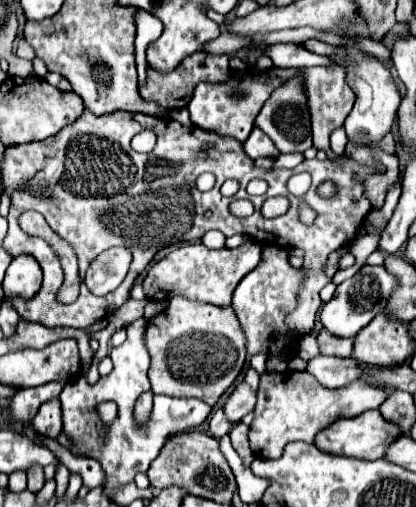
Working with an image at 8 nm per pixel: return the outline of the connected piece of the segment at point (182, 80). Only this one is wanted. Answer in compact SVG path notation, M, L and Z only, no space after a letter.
M196 52L196 54L190 54L188 58L184 58L180 62L180 66L176 66L168 74L162 74L162 72L158 72L158 70L154 70L154 68L148 66L148 70L146 70L146 84L140 86L140 94L142 94L142 98L152 100L152 102L158 102L160 106L164 106L168 110L186 108L198 82L226 82L230 78L228 60L230 60L228 54L212 56L212 54Z

